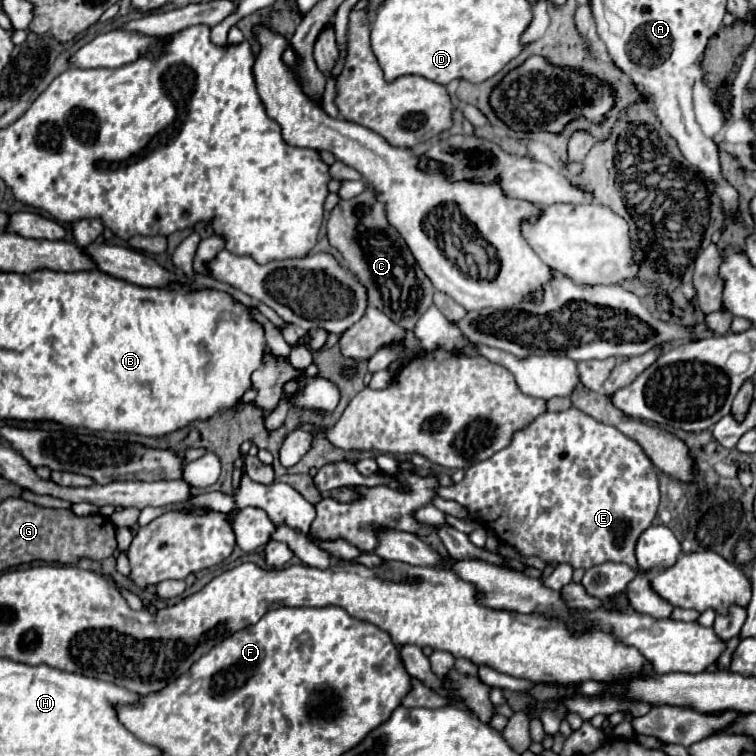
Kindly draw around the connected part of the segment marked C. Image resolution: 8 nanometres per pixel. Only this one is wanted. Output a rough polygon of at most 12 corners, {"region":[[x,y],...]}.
{"region":[[373,188],[339,200],[329,244],[369,304],[413,330],[435,288]]}

